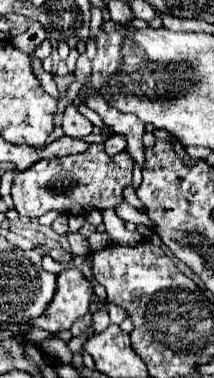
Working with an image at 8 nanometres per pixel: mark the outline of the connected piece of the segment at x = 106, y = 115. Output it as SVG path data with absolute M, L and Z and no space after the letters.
M88 90L88 98L86 98L86 106L94 112L100 114L102 122L112 128L114 134L120 134L126 138L128 146L126 152L134 158L134 162L144 164L144 146L142 146L142 134L144 134L144 122L138 120L138 116L132 114L122 114L116 108L112 108L110 104L106 104L106 100L102 100L102 96L98 96L98 92Z

